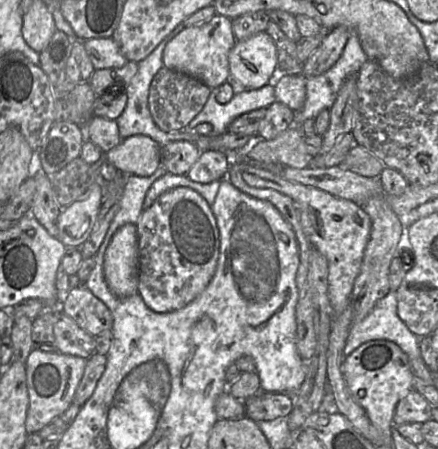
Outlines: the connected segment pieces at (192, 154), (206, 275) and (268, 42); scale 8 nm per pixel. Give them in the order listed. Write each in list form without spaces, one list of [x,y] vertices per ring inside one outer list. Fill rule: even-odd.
[[[172,141],[161,146],[161,165],[168,173],[186,175],[199,159],[201,152],[189,141]]]
[[[172,188],[144,210],[136,223],[138,236],[138,293],[157,313],[185,307],[209,284],[220,252],[220,234],[211,206],[195,190]]]
[[[265,31],[238,40],[228,60],[230,77],[246,89],[261,88],[277,77],[277,48],[272,37]]]

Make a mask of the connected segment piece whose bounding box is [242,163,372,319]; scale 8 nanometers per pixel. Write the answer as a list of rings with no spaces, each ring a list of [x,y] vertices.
[[[242,163],[242,177],[251,187],[274,189],[293,199],[300,213],[300,222],[309,243],[328,261],[328,291],[333,319],[340,315],[350,306],[354,282],[359,274],[370,237],[372,225],[370,216],[363,207],[351,200],[284,179],[247,163]]]

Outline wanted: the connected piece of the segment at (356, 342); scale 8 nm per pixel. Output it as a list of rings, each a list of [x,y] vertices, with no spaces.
[[[390,290],[378,301],[365,319],[352,324],[344,348],[345,357],[361,345],[374,340],[386,340],[397,344],[409,359],[421,358],[420,338],[399,318],[397,294],[394,290]]]

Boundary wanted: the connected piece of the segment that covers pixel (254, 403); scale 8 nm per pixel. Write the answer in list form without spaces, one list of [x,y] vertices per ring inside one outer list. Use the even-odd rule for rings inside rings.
[[[260,391],[257,394],[243,400],[245,416],[249,419],[260,421],[272,421],[277,418],[287,418],[294,406],[294,398],[283,393],[271,393]]]

